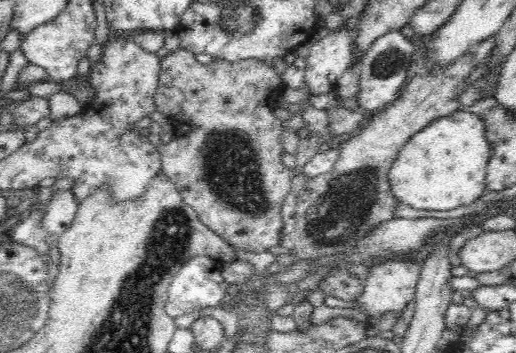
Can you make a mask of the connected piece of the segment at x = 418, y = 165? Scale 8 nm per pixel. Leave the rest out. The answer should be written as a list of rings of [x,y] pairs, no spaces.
[[[456,110],[430,122],[402,146],[388,173],[391,192],[400,204],[414,209],[450,211],[470,205],[486,193],[490,154],[481,116]]]

